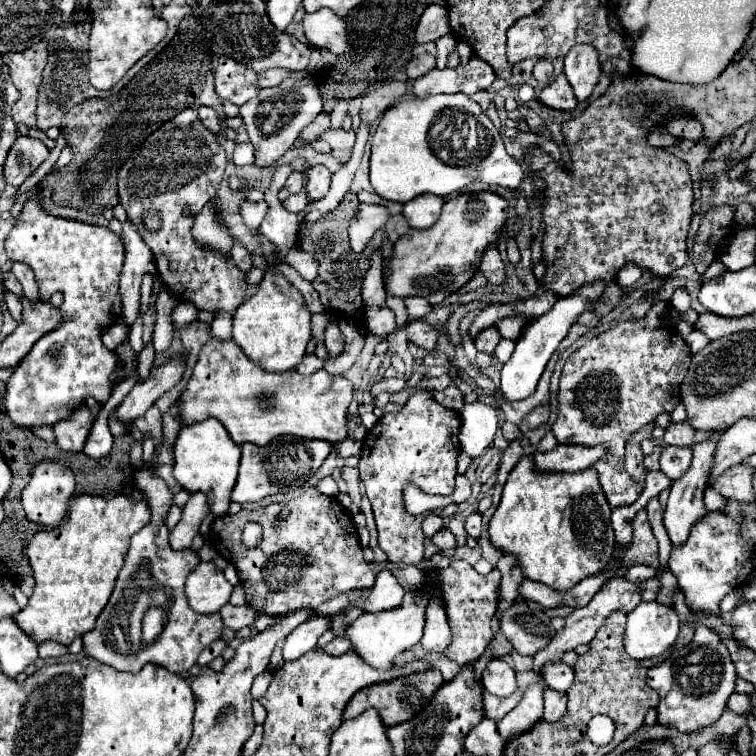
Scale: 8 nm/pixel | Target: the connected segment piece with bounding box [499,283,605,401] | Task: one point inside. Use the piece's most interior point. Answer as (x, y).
(540, 337)

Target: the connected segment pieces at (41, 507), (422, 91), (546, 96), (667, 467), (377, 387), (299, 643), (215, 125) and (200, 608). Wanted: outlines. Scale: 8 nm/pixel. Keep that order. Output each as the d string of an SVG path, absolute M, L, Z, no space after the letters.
M45 459L45 461L37 463L27 487L21 491L21 505L23 505L23 511L29 521L45 525L45 527L57 527L67 513L67 503L73 497L73 491L75 491L73 471L57 461Z
M471 59L467 65L455 69L433 69L413 83L413 93L421 99L437 93L465 93L473 95L487 89L495 81L495 71L483 59Z
M565 75L555 77L545 89L541 89L537 95L537 101L557 111L573 111L577 107L577 101L573 97L573 91L569 89Z
M669 445L663 447L663 451L661 451L661 471L675 483L689 469L691 455L693 455L693 451L689 451L687 447L669 447Z
M383 379L381 383L375 383L370 389L373 398L383 391L401 391L405 385L403 379Z
M333 615L311 617L305 623L301 623L291 635L287 635L287 639L283 643L283 659L293 661L293 659L299 659L301 655L305 655L305 651L315 649L317 639L327 629L331 629L331 623L333 623Z
M197 107L197 113L199 113L203 125L205 125L209 131L213 131L215 135L221 131L221 121L219 121L217 113L215 113L211 107Z
M199 563L187 583L185 593L189 605L197 613L217 613L225 603L229 603L233 585L223 577L223 571L215 563Z

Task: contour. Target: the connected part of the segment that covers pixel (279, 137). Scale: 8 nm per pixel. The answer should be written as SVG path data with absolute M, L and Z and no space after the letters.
M291 71L289 79L283 79L277 87L261 89L257 97L241 105L241 117L251 143L255 145L255 157L259 167L273 167L277 159L293 145L303 127L307 127L321 111L323 99L315 77L307 71Z

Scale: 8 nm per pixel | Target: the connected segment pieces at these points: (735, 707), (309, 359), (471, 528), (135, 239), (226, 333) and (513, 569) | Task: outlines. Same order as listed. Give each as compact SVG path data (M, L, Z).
M733 693L727 699L727 709L735 711L735 713L745 713L749 709L749 695L741 695L741 693Z
M305 355L303 357L303 361L295 367L299 373L303 373L303 375L309 375L309 373L315 373L315 371L319 371L319 369L323 369L325 367L325 361L323 359L319 359L319 357L315 357L315 355Z
M473 513L473 515L467 517L467 521L465 521L465 531L467 531L469 537L479 539L479 535L481 535L481 515L479 515L479 513Z
M131 221L123 223L123 245L125 245L125 263L121 271L121 303L123 303L123 319L125 325L131 327L139 315L139 287L145 273L151 273L157 277L157 267L151 249L141 239L141 233L137 231L137 225Z
M215 315L211 327L215 339L231 339L231 315Z
M503 555L497 569L503 575L501 577L501 595L503 595L503 601L499 603L499 609L497 609L497 613L501 615L507 607L511 607L517 601L517 597L519 597L519 585L521 585L521 581L525 577L523 577L517 561L511 555Z

